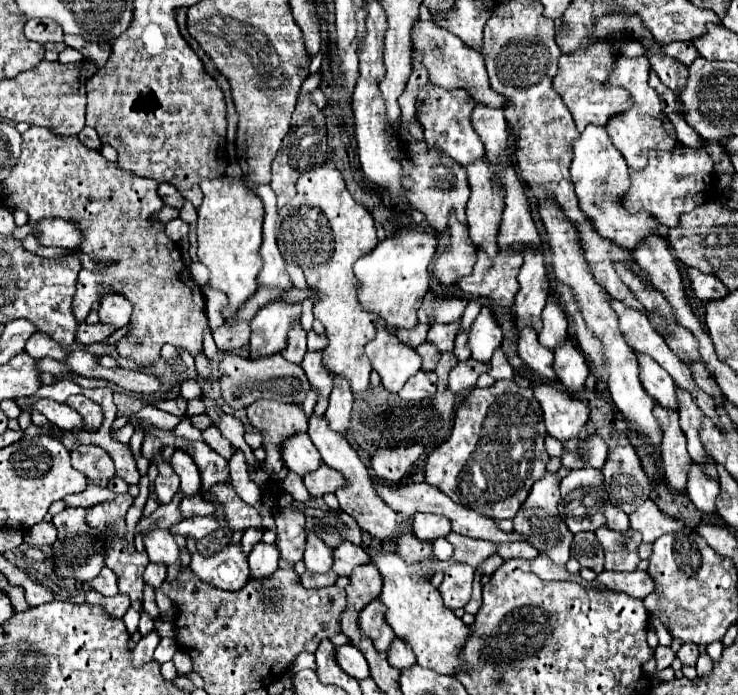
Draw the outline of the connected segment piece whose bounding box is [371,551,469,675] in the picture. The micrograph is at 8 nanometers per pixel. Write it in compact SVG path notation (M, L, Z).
M379 551L371 555L371 563L379 569L383 577L383 591L379 595L379 601L387 607L385 609L385 619L395 631L399 639L403 639L415 653L417 665L429 667L439 673L455 673L459 667L459 649L469 637L469 627L449 611L443 601L439 591L431 585L431 579L423 579L419 571L425 569L441 569L443 563L437 557L431 557L429 561L409 565L405 559L401 559L397 553L387 553Z

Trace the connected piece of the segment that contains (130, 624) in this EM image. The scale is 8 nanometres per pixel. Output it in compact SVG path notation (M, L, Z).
M129 609L129 611L125 613L123 623L125 623L125 627L127 627L129 635L133 635L133 633L137 631L137 627L139 627L139 617L141 617L141 613L139 613L139 611L135 611L135 609Z

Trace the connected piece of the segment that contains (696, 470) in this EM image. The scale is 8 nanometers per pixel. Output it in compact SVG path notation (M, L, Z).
M693 463L689 467L687 495L703 515L715 517L715 511L717 511L715 499L719 495L719 481L717 481L715 463L709 463L709 465Z

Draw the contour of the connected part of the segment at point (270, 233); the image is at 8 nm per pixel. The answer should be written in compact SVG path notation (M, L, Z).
M255 185L251 187L251 191L263 201L265 207L265 219L263 219L263 245L261 245L261 259L263 259L263 269L261 269L257 282L259 286L278 287L281 289L289 289L291 277L285 269L285 259L277 249L277 219L279 219L279 211L277 211L277 197L273 193L273 189L269 185Z

